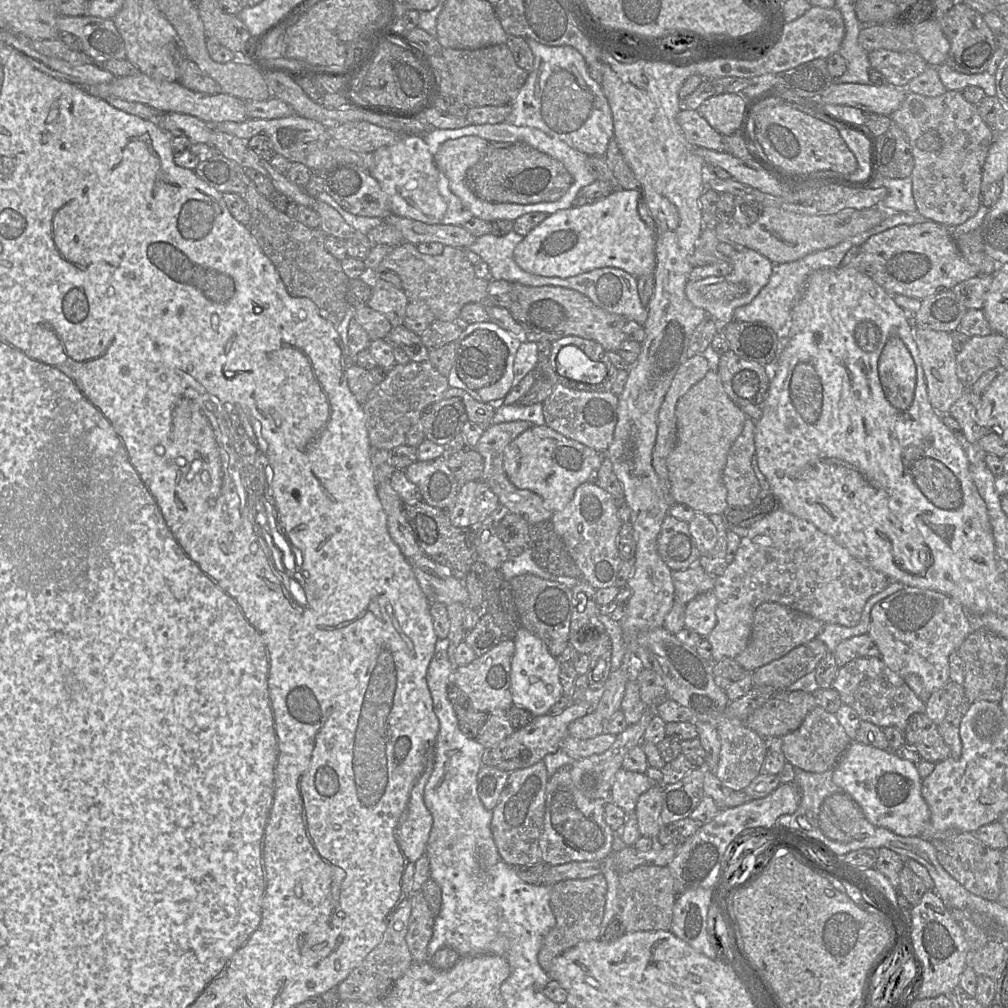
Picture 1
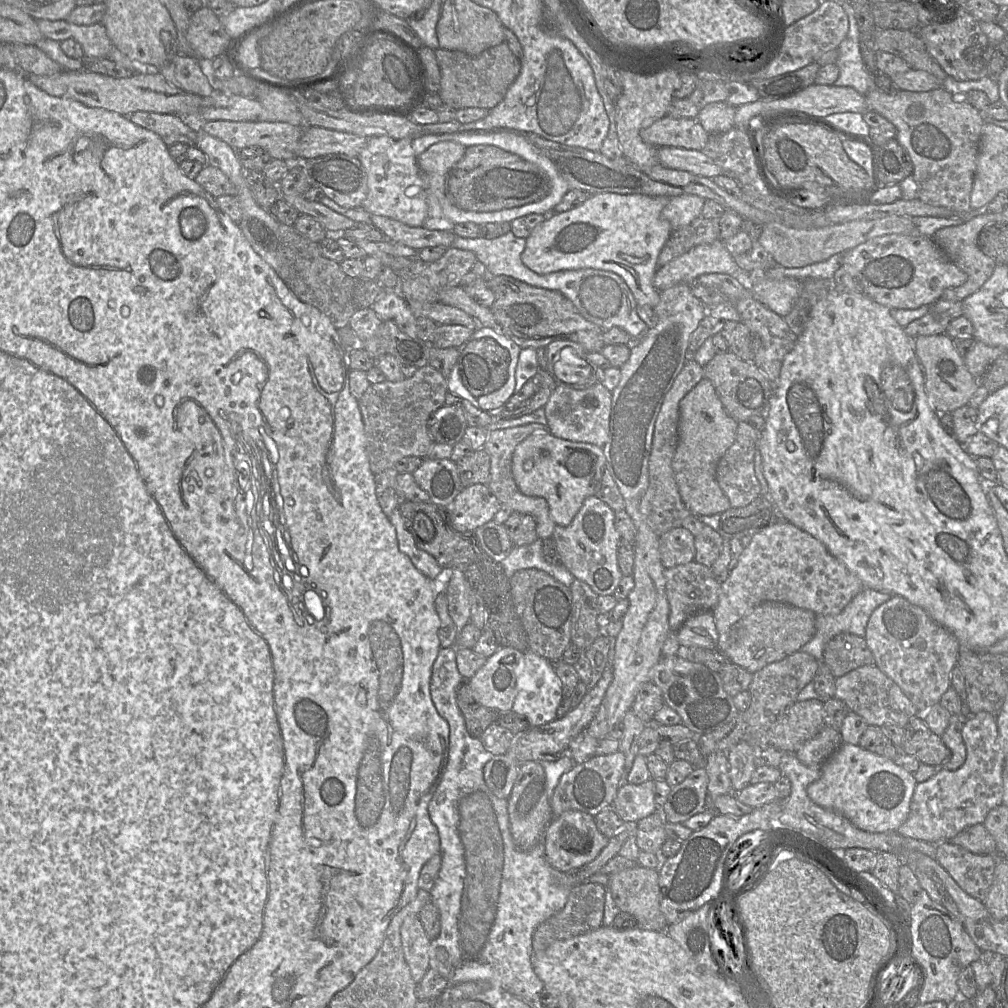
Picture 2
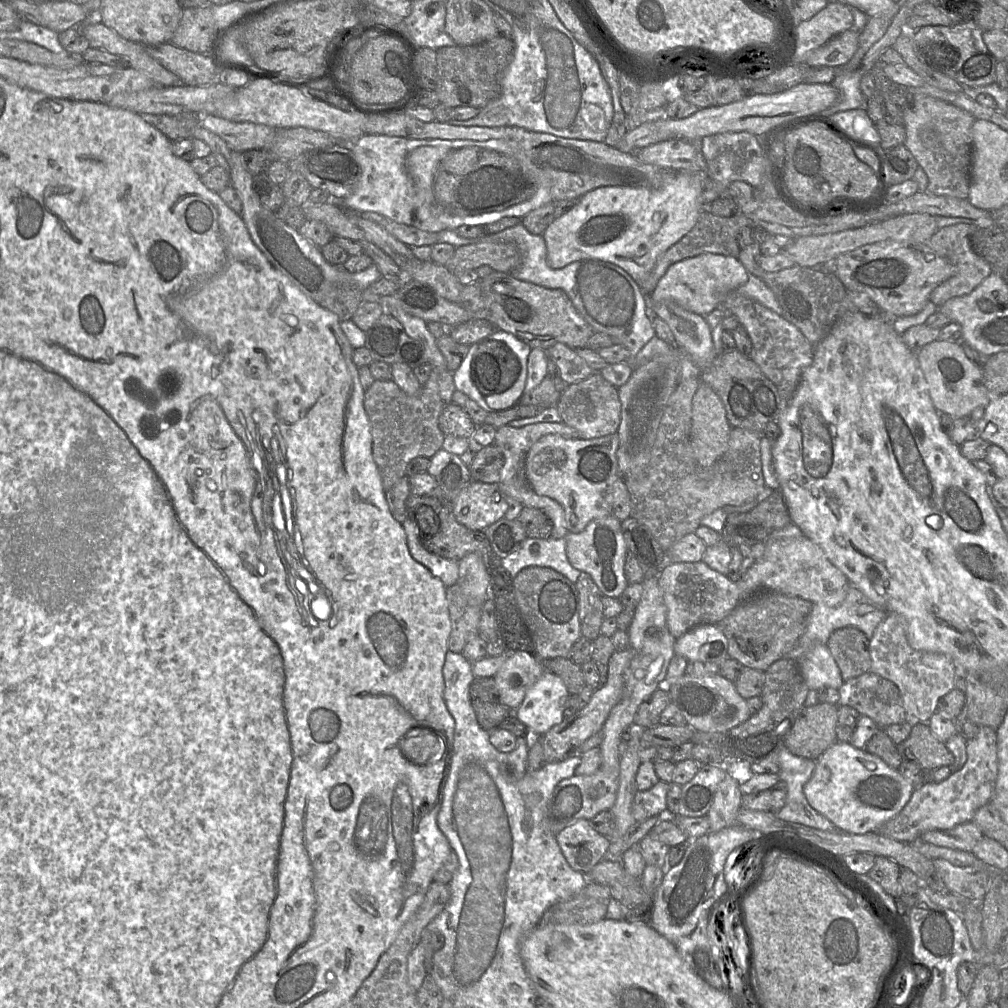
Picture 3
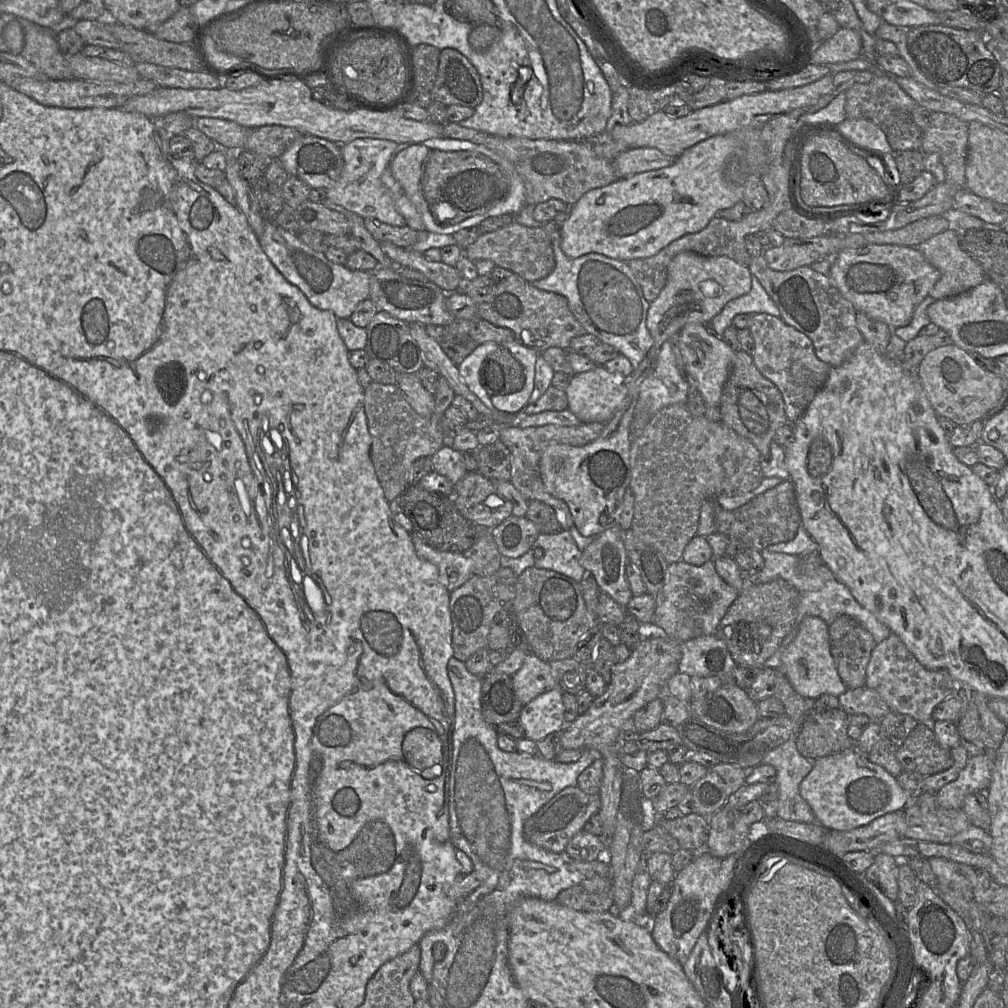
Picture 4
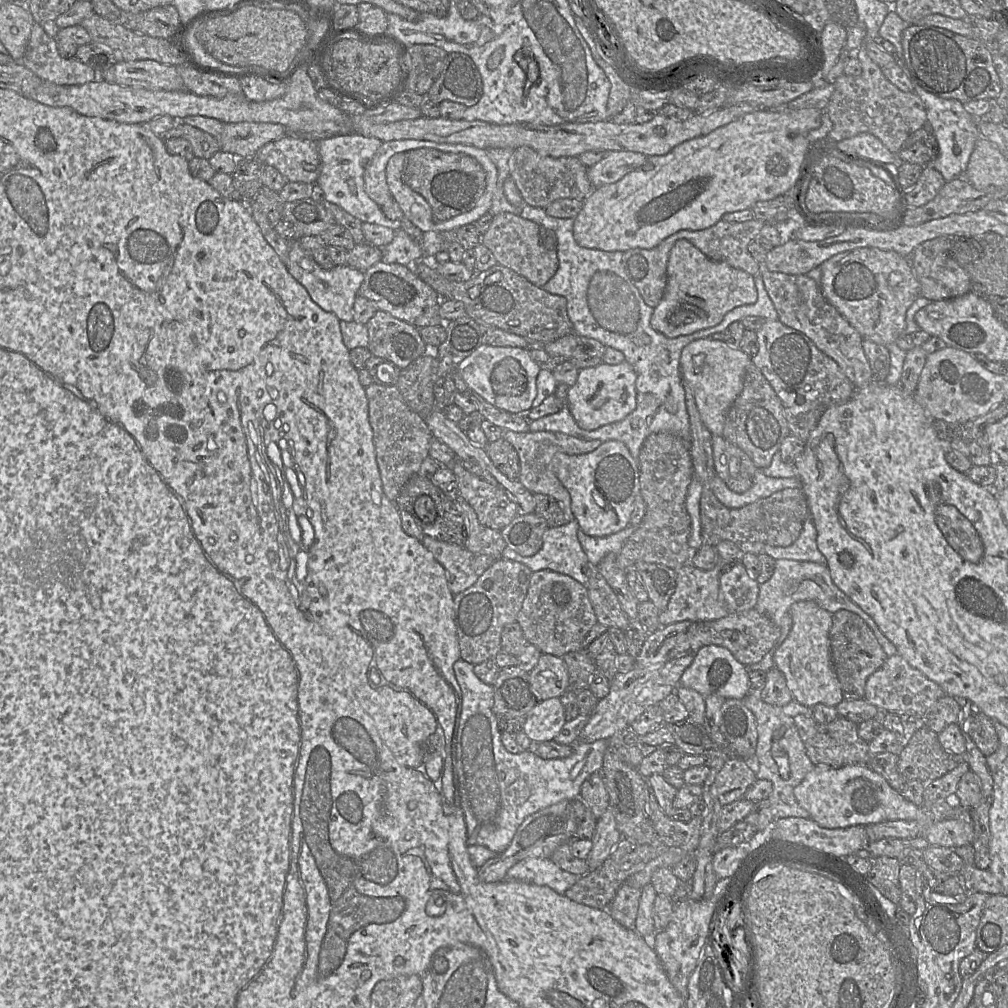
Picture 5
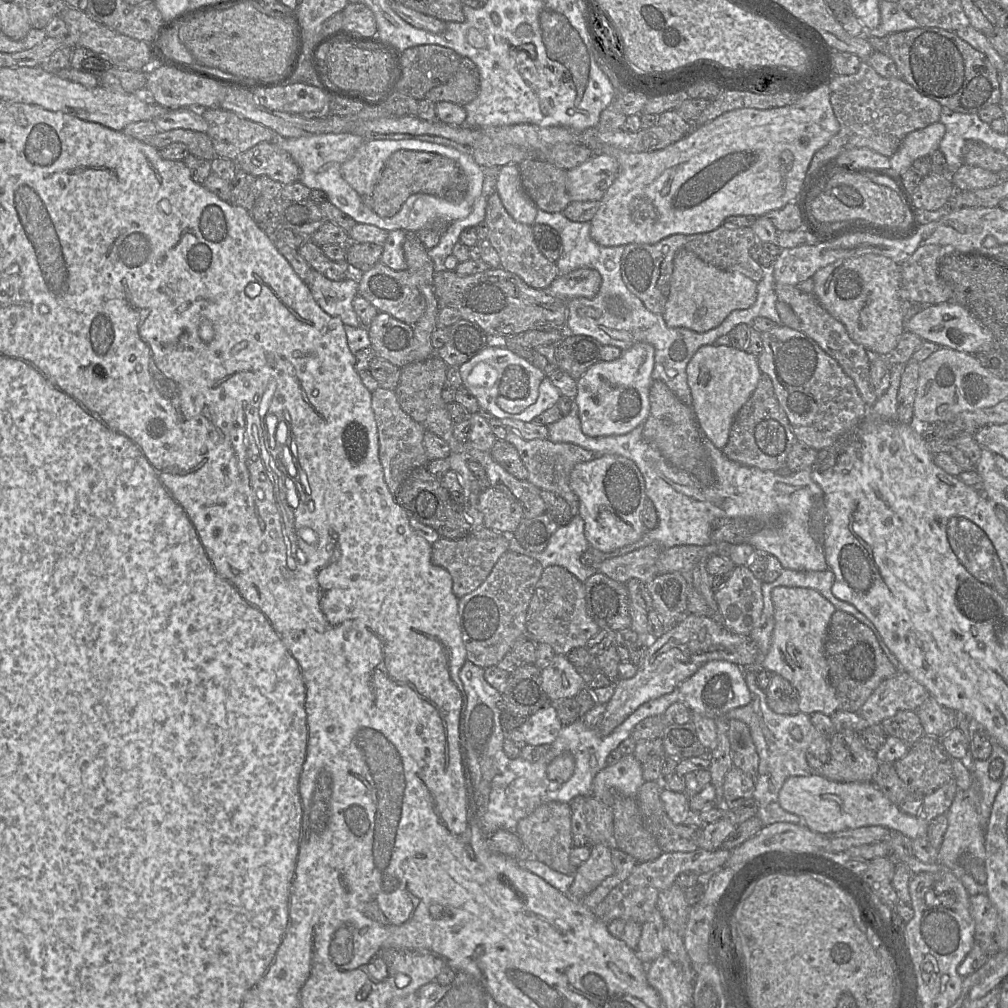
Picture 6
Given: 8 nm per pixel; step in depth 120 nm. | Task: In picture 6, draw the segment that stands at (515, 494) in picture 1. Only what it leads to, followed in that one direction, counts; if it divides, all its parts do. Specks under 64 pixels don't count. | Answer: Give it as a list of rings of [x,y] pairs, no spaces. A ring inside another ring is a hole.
[[[508,429],[505,440],[517,449],[528,471],[527,481],[540,490],[547,490],[562,497],[568,503],[572,515],[577,515],[578,499],[570,487],[570,473],[577,464],[592,460],[595,454],[573,443],[555,443],[548,439],[527,440],[512,429]]]

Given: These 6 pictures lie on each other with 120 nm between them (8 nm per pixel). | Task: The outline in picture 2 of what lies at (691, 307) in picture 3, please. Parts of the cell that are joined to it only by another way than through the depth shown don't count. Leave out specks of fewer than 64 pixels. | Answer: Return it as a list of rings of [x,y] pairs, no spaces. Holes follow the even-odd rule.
[[[722,240],[693,247],[659,268],[654,276],[654,286],[662,291],[680,283],[693,285],[699,276],[708,273],[729,274],[752,290],[749,272],[740,268]]]

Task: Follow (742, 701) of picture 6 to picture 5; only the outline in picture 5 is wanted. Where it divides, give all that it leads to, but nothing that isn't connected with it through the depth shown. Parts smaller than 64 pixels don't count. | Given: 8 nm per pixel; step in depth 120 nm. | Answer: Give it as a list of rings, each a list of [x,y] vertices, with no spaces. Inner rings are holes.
[[[708,645],[700,648],[693,662],[682,674],[680,683],[684,687],[699,692],[704,697],[719,695],[724,699],[742,700],[751,689],[746,666],[740,663],[727,648],[718,645]]]

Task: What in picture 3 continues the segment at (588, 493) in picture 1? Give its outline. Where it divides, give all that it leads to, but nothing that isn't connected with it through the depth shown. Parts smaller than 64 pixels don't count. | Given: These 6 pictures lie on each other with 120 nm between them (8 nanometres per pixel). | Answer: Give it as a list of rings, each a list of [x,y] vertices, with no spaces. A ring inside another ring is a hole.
[[[612,514],[595,519],[582,532],[567,533],[564,540],[569,563],[580,572],[589,574],[603,596],[619,599],[629,585],[624,574],[627,547],[621,522]]]

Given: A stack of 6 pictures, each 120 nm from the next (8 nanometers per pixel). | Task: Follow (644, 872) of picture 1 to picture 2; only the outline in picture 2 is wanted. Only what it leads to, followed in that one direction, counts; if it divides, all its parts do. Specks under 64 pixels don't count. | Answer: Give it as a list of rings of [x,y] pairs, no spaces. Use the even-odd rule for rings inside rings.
[[[637,865],[608,876],[607,887],[620,911],[633,915],[638,928],[666,931],[668,923],[660,909],[657,869]]]

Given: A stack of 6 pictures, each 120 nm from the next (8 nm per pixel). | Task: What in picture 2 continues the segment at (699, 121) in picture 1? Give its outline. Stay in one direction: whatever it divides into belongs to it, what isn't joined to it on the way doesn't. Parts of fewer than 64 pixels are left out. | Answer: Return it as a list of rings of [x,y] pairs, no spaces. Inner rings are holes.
[[[666,115],[640,132],[642,139],[653,146],[677,146],[703,150],[710,134],[696,119]]]

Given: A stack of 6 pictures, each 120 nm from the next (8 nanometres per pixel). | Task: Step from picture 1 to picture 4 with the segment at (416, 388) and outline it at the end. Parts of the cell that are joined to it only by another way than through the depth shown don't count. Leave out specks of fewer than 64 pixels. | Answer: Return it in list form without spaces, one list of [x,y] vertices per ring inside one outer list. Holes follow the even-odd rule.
[[[440,376],[435,392],[434,412],[430,417],[418,414],[407,402],[396,384],[372,381],[364,390],[364,410],[370,434],[370,457],[388,502],[396,499],[411,485],[411,466],[421,458],[431,457],[446,444],[446,432],[442,427],[444,411],[452,405],[455,396],[445,378]]]

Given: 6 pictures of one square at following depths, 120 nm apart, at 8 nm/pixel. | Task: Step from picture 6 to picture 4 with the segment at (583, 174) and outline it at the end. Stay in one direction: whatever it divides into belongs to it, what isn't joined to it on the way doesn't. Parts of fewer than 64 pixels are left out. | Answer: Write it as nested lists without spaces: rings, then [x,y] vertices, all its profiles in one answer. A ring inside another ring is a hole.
[[[652,147],[629,148],[613,161],[619,179],[673,164],[677,157],[670,157]]]

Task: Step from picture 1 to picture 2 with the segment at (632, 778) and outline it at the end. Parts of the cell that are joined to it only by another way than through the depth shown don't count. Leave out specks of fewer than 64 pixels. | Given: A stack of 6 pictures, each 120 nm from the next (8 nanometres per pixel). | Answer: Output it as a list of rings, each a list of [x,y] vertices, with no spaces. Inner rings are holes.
[[[649,779],[638,785],[625,783],[618,788],[613,808],[625,823],[637,823],[658,809],[654,781]]]

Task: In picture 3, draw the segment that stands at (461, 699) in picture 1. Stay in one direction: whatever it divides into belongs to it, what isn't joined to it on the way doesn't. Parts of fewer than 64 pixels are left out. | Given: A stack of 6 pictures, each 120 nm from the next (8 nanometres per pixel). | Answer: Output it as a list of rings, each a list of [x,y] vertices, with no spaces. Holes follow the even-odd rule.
[[[494,677],[475,678],[469,693],[477,722],[485,731],[496,729],[500,722],[514,712],[501,702]]]

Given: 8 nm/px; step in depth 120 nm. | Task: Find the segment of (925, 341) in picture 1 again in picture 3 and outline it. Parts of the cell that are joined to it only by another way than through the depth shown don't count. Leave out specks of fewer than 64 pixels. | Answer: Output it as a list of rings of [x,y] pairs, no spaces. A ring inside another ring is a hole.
[[[937,339],[923,346],[916,354],[930,398],[939,413],[949,414],[954,420],[970,417],[973,410],[986,407],[992,399],[984,384],[982,367],[966,356],[962,343]]]

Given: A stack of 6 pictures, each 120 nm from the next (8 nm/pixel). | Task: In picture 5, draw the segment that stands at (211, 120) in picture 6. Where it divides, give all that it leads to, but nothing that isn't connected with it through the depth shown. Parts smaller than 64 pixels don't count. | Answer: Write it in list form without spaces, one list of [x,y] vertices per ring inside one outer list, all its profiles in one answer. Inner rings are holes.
[[[226,123],[218,142],[220,150],[230,152],[237,158],[248,158],[254,157],[265,144],[287,134],[285,127],[278,123]]]

